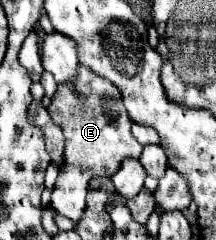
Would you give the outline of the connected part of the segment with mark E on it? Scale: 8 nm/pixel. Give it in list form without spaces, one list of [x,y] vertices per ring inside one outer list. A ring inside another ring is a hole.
[[[84,65],[78,67],[76,83],[58,85],[56,93],[52,95],[48,113],[54,119],[54,123],[60,125],[66,137],[64,165],[60,167],[56,185],[52,189],[52,207],[56,209],[56,213],[78,223],[80,217],[84,215],[88,195],[88,191],[84,189],[88,187],[88,179],[92,175],[100,177],[114,175],[126,157],[140,157],[142,145],[130,133],[132,121],[122,105],[122,97],[116,85],[98,77]],[[78,95],[82,95],[84,99],[78,99]]]

